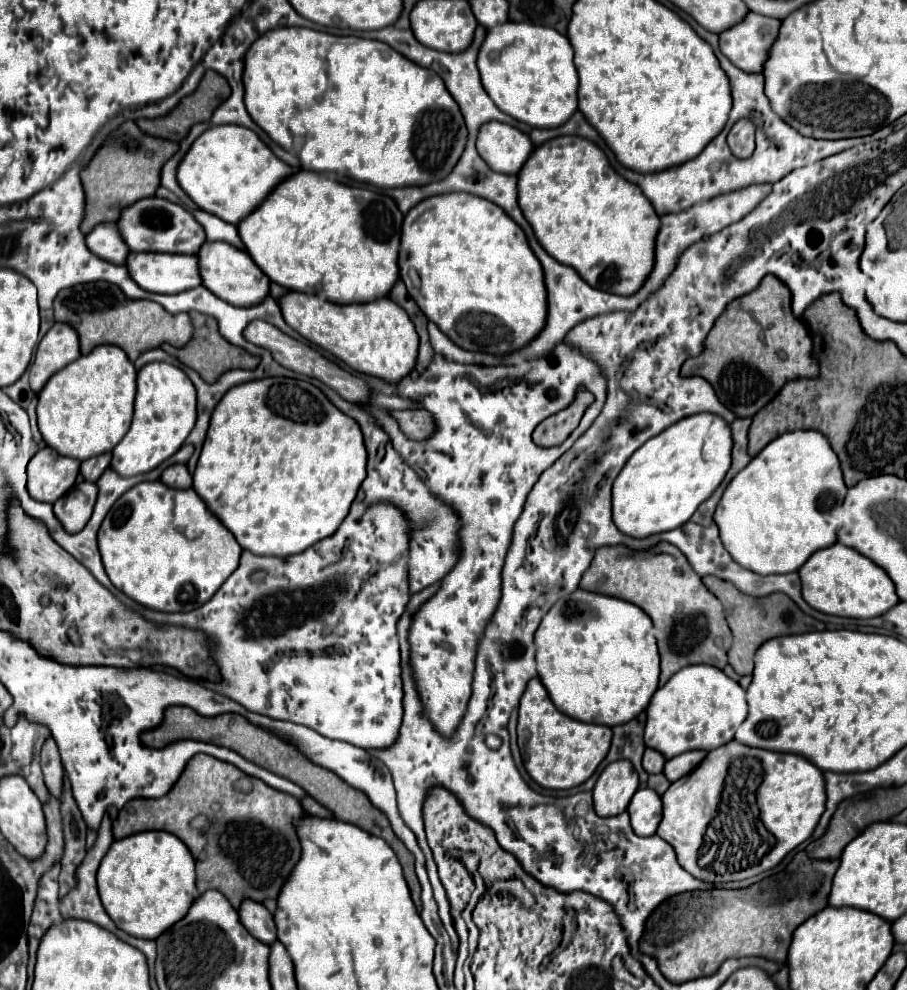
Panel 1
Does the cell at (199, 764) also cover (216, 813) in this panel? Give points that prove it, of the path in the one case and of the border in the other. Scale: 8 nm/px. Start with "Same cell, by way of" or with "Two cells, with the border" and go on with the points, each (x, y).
Same cell, by way of (197, 792)

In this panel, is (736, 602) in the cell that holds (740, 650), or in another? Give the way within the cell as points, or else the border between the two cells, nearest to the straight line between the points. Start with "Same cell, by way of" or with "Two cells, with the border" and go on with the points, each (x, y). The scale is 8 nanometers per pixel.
Same cell, by way of (742, 624)

